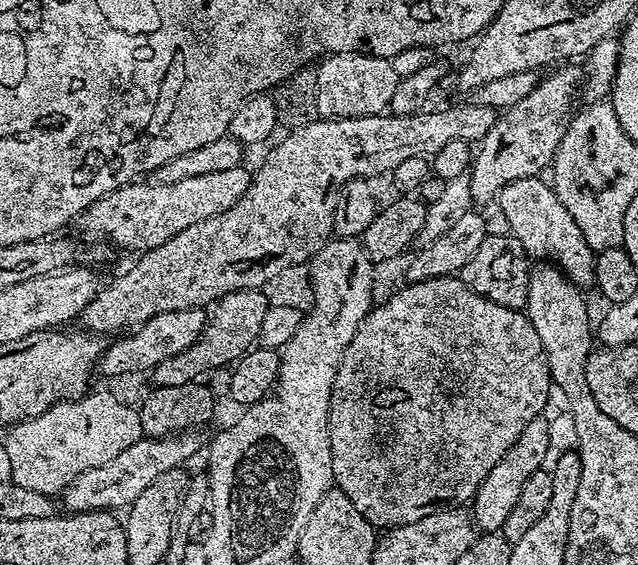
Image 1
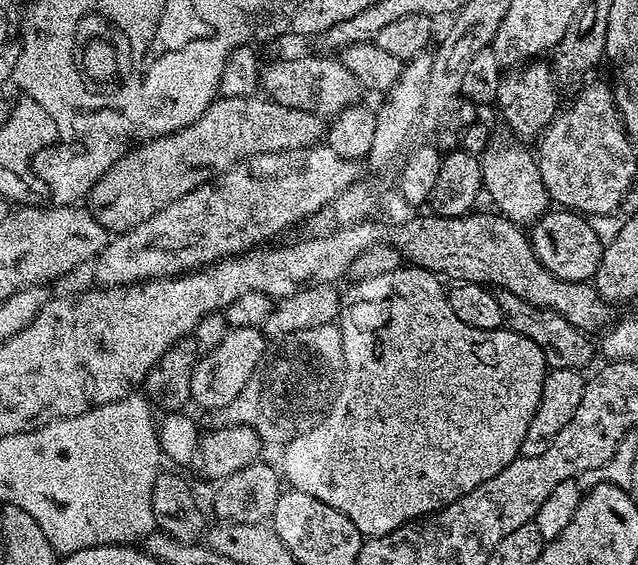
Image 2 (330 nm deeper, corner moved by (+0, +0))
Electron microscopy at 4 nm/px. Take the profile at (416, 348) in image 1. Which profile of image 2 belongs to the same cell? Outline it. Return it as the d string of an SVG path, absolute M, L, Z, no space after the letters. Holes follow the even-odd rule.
M401 266L392 272L378 274L376 278L355 281L348 286L352 288L343 289L338 317L344 355L344 381L340 384L340 392L332 403L331 410L318 422L318 426L314 426L314 430L294 438L282 448L282 476L287 487L302 494L310 494L310 498L318 498L318 502L334 506L334 510L346 514L346 518L354 522L364 538L390 534L390 530L402 526L407 520L436 512L470 494L474 486L482 486L487 480L494 478L498 470L506 470L506 466L510 466L510 462L514 462L520 455L522 438L526 438L530 418L534 418L534 410L538 410L538 402L542 398L542 382L549 371L548 363L544 361L544 351L530 342L530 338L507 326L494 330L478 330L474 326L466 326L466 322L454 315L445 285L440 284L443 284L441 277L435 272L415 266Z

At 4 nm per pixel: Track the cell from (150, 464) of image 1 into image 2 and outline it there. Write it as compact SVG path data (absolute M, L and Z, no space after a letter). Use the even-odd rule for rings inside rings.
M339 323L310 326L310 330L298 330L298 334L286 334L286 338L269 343L258 366L254 366L254 374L250 374L250 382L246 382L242 394L238 394L238 398L234 398L230 406L219 409L218 416L221 416L219 419L225 424L250 426L250 430L254 430L254 434L258 434L258 438L264 441L265 445L283 446L318 426L318 422L336 401L342 381L344 355Z

